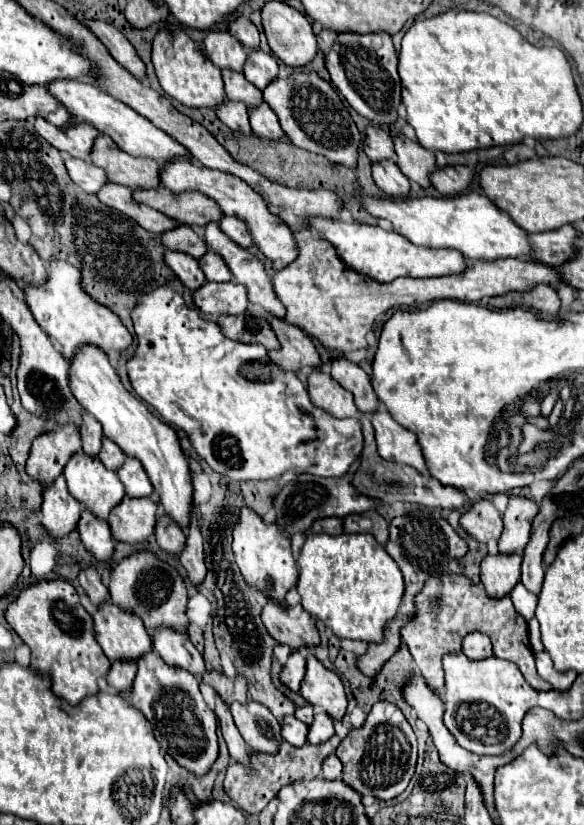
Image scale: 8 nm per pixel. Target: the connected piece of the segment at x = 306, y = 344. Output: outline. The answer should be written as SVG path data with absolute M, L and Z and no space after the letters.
M268 316L268 324L272 326L280 342L278 350L268 350L272 362L276 362L278 366L290 372L300 370L302 366L310 366L310 368L320 366L320 356L312 340L298 326L288 324L276 316Z

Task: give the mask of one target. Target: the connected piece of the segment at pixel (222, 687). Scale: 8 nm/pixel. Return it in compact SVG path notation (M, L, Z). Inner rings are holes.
M206 672L204 678L202 678L204 684L210 684L216 694L226 702L226 706L230 708L232 702L248 702L248 692L246 692L246 680L244 678L236 678L236 680L230 680L226 678L224 674L218 674L218 672Z

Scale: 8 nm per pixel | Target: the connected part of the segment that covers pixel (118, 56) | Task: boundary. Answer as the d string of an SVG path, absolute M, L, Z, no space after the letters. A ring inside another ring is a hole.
M84 20L86 26L102 40L102 44L108 48L108 52L112 54L112 58L122 64L130 74L134 74L140 82L146 82L146 66L140 60L140 56L136 54L134 46L124 38L124 34L120 34L114 26L100 22L100 20Z

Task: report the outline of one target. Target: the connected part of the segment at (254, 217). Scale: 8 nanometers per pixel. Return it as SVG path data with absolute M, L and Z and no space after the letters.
M184 156L184 158L176 158L176 160L168 160L162 168L160 168L160 184L168 190L172 190L172 194L180 194L186 190L196 190L202 192L204 196L212 198L224 216L236 216L240 220L246 222L254 244L258 246L258 250L272 260L274 264L286 266L288 262L292 262L296 258L296 240L294 234L290 232L290 228L278 218L274 216L264 198L260 194L256 194L248 184L244 184L240 178L232 176L232 174L224 174L218 170L210 170L204 168L198 160L194 160L192 156Z

